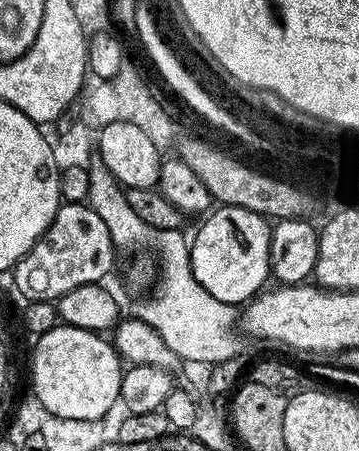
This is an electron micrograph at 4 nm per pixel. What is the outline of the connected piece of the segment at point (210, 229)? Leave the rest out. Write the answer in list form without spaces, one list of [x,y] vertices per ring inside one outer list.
[[[224,205],[216,209],[210,210],[200,220],[201,228],[198,229],[197,236],[192,236],[189,264],[195,281],[199,281],[199,285],[203,285],[203,289],[207,289],[211,297],[215,297],[215,301],[245,305],[268,284],[265,282],[270,282],[271,279],[271,223],[266,216],[251,209]]]

